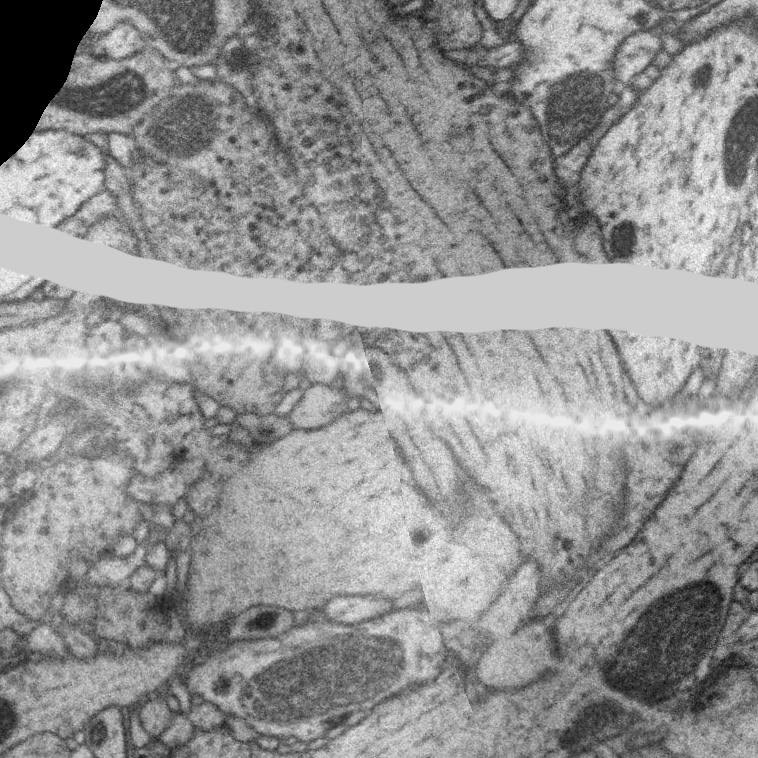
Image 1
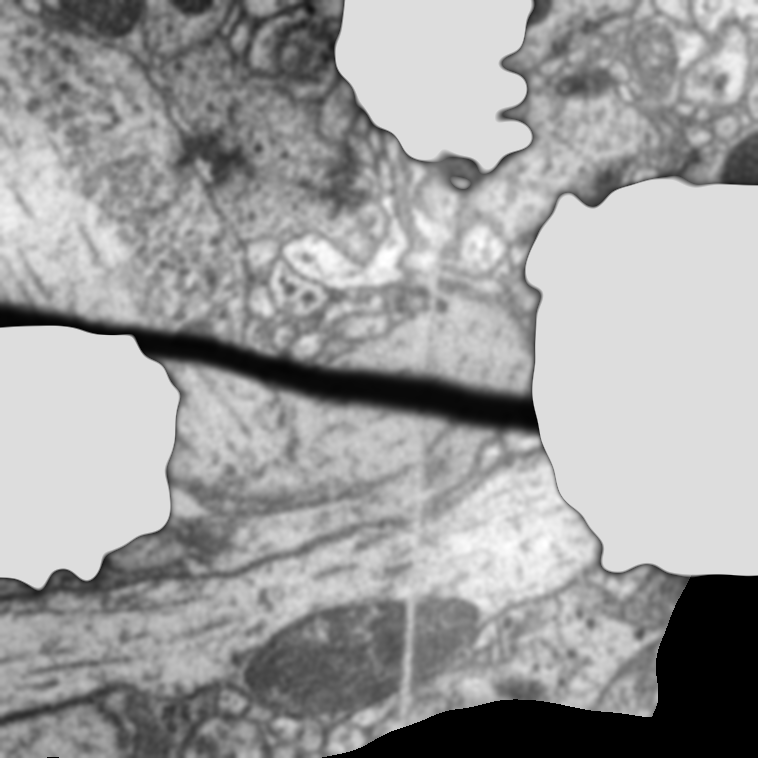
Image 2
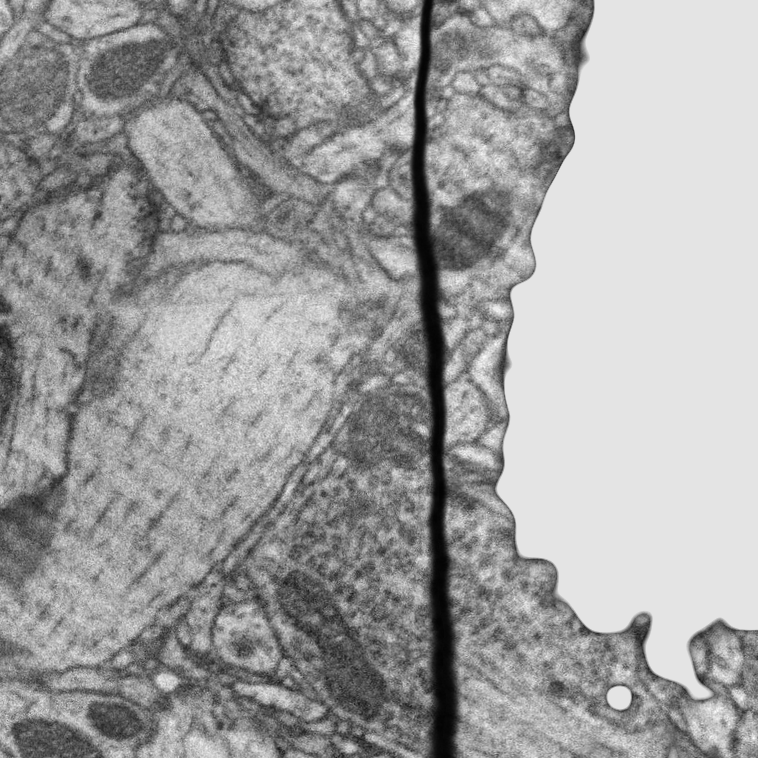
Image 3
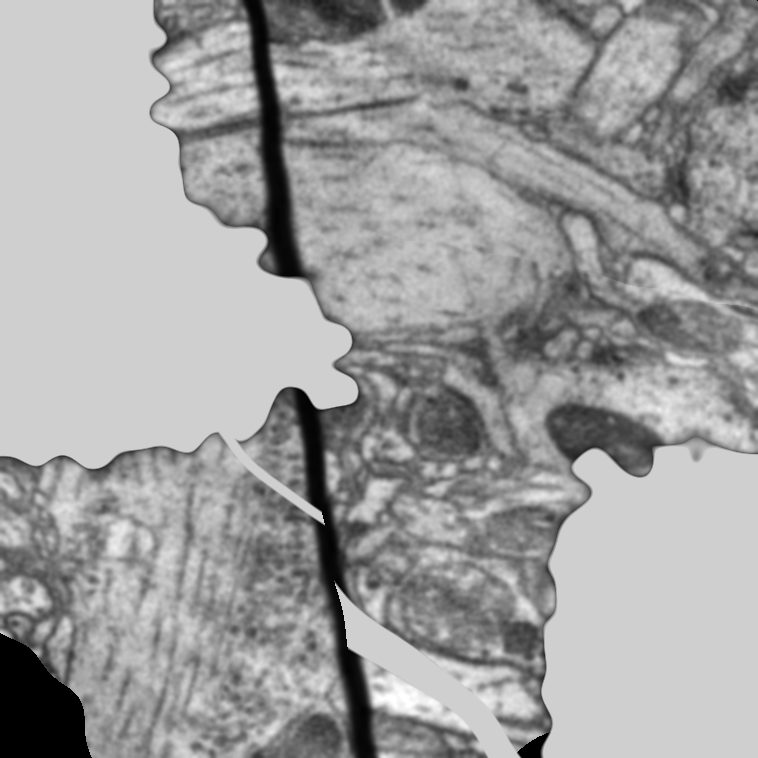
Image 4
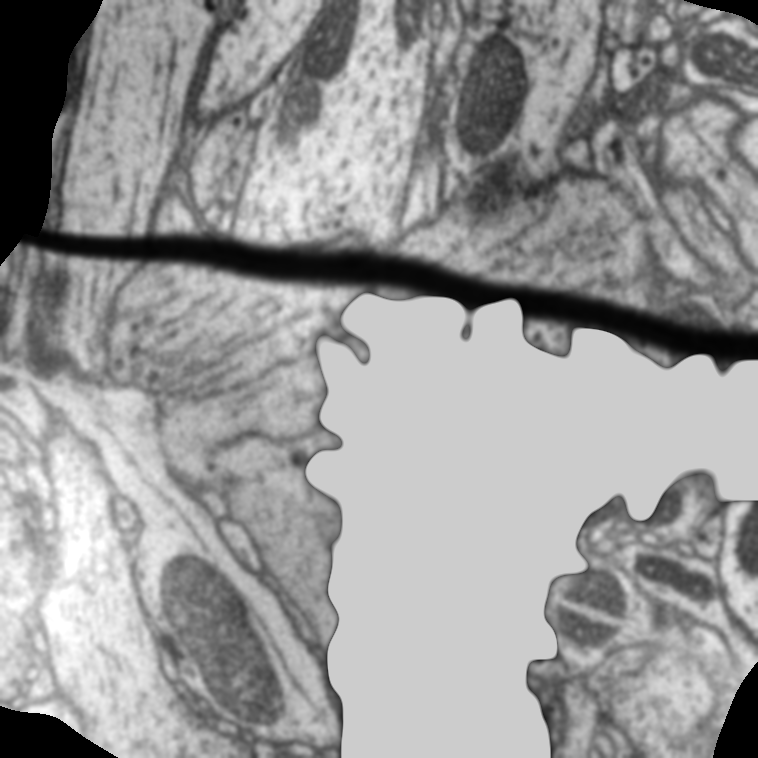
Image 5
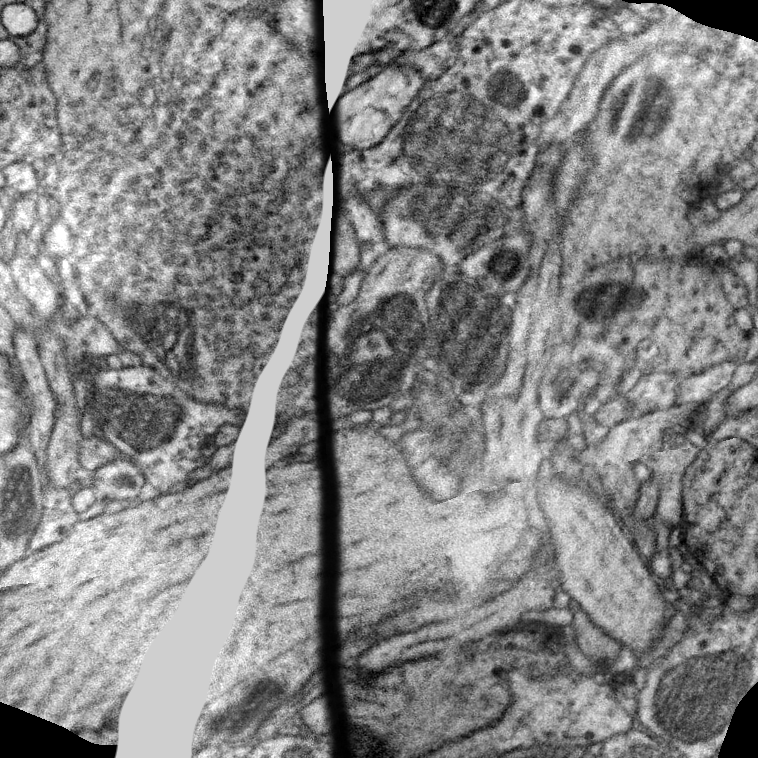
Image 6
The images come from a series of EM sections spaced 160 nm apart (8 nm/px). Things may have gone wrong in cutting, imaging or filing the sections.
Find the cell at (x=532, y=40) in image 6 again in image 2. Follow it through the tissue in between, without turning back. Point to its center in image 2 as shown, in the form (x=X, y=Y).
(x=303, y=49)

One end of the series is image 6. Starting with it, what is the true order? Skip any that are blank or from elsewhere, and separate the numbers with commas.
6, 3, 4, 2, 1, 5

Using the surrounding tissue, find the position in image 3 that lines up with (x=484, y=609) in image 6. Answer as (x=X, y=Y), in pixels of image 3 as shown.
(x=141, y=293)

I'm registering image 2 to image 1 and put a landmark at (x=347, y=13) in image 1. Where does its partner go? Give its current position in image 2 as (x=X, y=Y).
(x=12, y=138)

